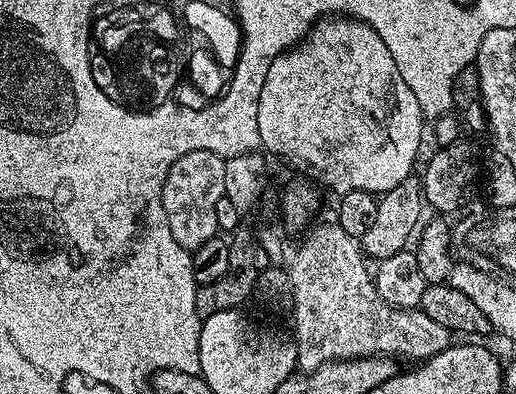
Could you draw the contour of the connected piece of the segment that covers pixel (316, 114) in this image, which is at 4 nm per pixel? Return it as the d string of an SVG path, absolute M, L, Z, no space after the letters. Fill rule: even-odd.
M339 16L316 21L311 31L307 33L296 47L283 52L282 55L271 63L269 74L265 76L265 82L258 98L255 126L261 131L268 148L274 149L274 152L281 156L284 165L305 172L303 174L308 179L315 179L322 187L327 186L335 191L336 195L340 196L353 190L382 194L393 189L394 186L397 186L409 175L412 175L414 171L413 166L421 146L423 123L425 123L425 117L420 110L419 102L414 97L413 90L410 89L409 84L401 76L396 62L389 54L388 48L385 46L385 42L382 42L380 35L366 21Z

